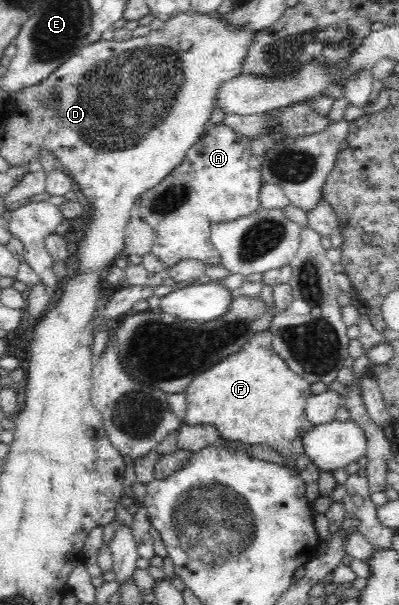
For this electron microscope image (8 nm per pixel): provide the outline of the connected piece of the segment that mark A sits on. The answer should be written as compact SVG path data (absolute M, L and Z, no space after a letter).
M225 123L211 126L185 159L139 200L140 217L156 235L152 251L165 267L193 259L209 265L220 263L220 255L210 240L213 224L248 216L260 208L259 195L264 182L260 158L251 152L251 140L237 134Z

